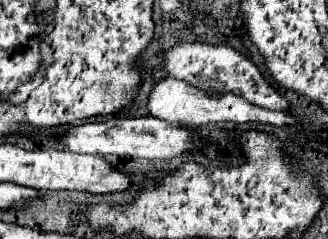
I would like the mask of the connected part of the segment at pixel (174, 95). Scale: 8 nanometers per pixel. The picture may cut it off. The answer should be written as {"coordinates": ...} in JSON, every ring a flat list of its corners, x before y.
{"coordinates":[[161,78,151,86,151,92,147,98,147,110,153,118,167,120,169,124,191,124,191,126,203,126,203,124,215,124,215,122,235,122,235,124,267,122,273,126,295,124,293,116,289,116,285,112,273,112,273,110,259,108,259,106,249,104,243,98,233,96,233,94,205,92,205,90,189,86,187,82,177,80,177,78]]}

